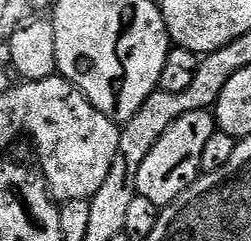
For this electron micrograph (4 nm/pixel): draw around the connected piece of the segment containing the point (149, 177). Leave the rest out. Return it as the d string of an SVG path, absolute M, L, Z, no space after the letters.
M196 110L187 112L187 116L179 116L179 120L175 120L163 136L159 136L159 144L147 152L147 160L143 160L139 168L137 194L147 196L147 200L156 206L170 206L191 183L197 181L201 174L203 148L217 130L217 119L208 110Z

